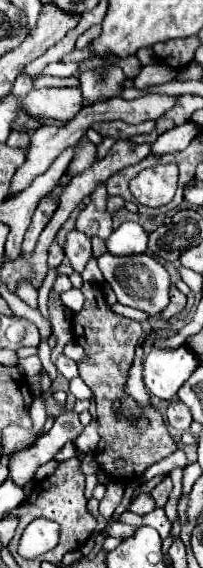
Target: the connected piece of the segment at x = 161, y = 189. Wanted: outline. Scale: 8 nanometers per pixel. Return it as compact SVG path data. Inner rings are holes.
M159 164L143 170L137 178L131 180L131 192L145 206L157 208L173 200L177 190L177 166Z

